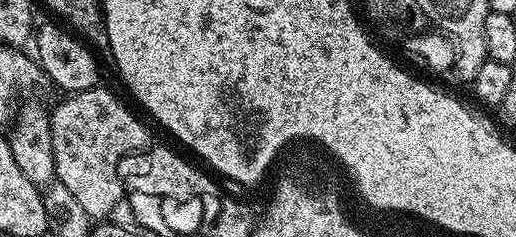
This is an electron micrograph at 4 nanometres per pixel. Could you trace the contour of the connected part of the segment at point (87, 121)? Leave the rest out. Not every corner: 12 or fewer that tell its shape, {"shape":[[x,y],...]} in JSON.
{"shape":[[103,85],[49,114],[56,180],[92,221],[125,199],[120,163],[148,146]]}

